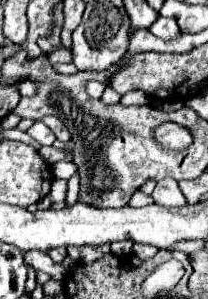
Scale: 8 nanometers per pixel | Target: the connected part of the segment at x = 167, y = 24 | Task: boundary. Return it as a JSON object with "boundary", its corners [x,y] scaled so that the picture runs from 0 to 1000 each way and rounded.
{"boundary":[[[760,57],[760,64],[712,90],[712,104],[721,104],[731,117],[760,117],[769,130],[837,130],[837,124],[865,117],[865,97],[856,97],[846,70],[837,70],[837,64],[798,64],[798,57]]]}

